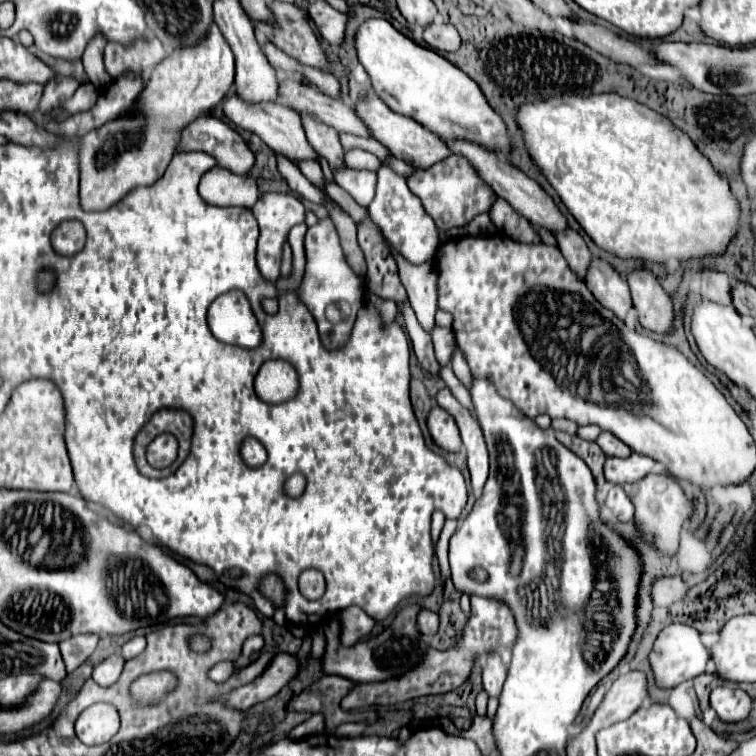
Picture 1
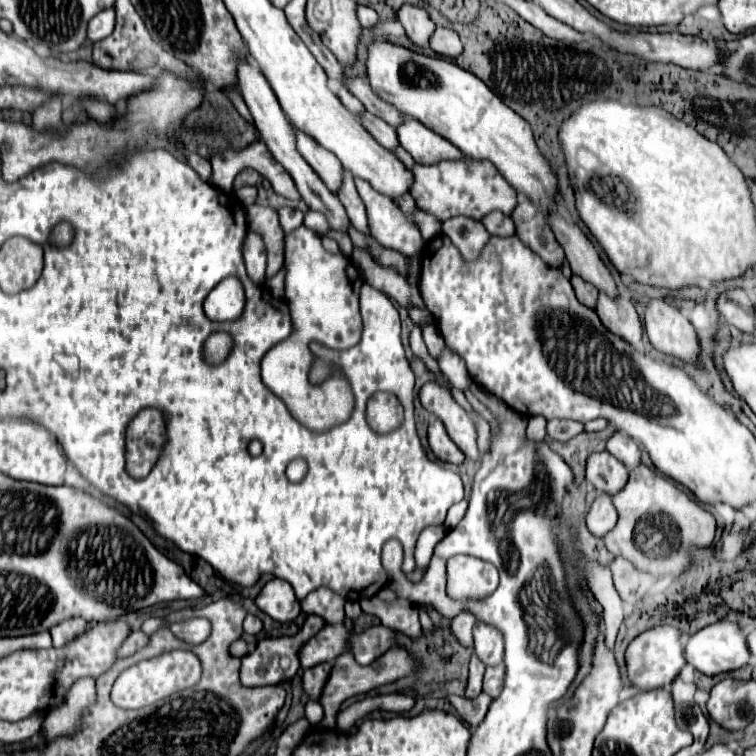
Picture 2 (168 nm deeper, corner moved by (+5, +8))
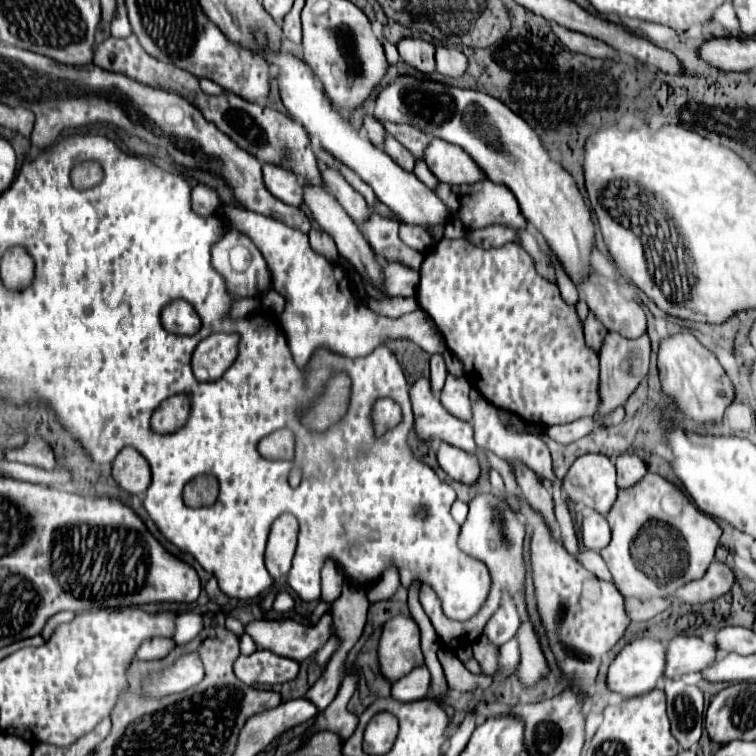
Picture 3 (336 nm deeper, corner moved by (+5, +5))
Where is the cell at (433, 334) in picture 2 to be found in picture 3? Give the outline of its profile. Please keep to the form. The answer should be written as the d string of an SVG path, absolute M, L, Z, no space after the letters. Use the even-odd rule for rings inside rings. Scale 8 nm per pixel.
M432 355L432 359L430 359L430 387L432 387L432 393L436 397L440 397L446 375L448 373L446 373L446 365L444 365L442 355Z

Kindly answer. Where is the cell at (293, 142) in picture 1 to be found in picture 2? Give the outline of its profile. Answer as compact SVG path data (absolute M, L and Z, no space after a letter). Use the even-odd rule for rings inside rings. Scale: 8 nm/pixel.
M296 126L294 134L296 134L296 148L300 152L300 156L312 166L312 170L322 178L322 182L330 188L330 190L338 190L338 182L342 178L342 164L340 160L326 148L322 148L318 142L314 142L314 138L306 136L302 130L298 130Z

